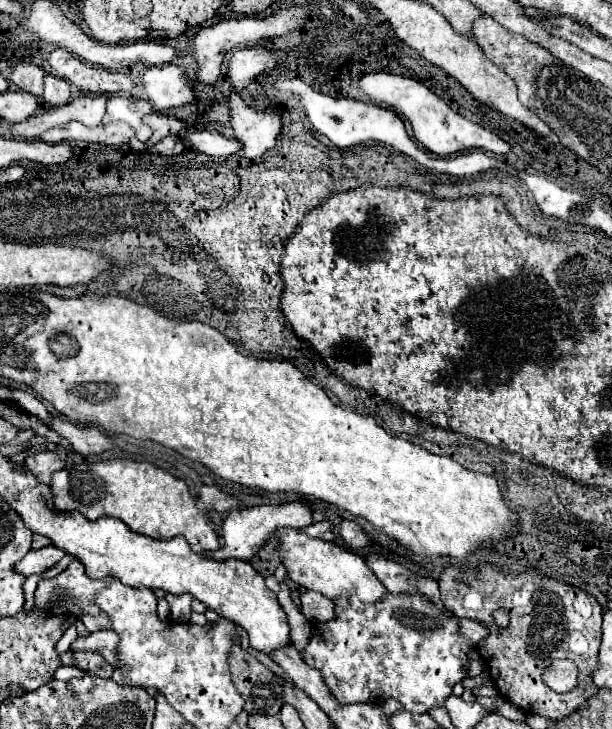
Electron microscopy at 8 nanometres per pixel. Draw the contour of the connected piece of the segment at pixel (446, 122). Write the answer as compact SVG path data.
M370 73L360 79L360 89L370 97L370 101L390 107L396 113L404 115L414 129L414 137L430 153L440 157L450 157L454 153L464 153L470 149L484 149L484 151L490 151L496 155L506 155L510 151L510 145L504 143L498 135L494 135L492 131L454 113L438 95L434 95L420 81L414 81L414 79L408 79L402 75L392 75L392 73Z

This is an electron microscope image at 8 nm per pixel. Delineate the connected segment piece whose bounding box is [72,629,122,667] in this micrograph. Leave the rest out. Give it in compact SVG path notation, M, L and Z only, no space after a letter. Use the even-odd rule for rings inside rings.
M96 631L96 633L90 633L88 637L78 637L74 643L72 643L72 649L74 651L96 651L100 653L112 667L118 667L122 665L118 661L118 655L116 655L116 647L118 647L118 635L114 631Z

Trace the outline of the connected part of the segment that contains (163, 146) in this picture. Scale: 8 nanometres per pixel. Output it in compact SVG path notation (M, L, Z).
M166 137L152 145L148 151L156 155L180 155L180 151L184 151L184 143L178 137Z

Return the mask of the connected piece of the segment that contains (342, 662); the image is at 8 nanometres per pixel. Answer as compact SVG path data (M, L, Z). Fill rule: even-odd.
M388 593L374 605L362 603L356 595L340 595L340 599L334 599L334 613L334 619L328 623L312 625L312 635L302 649L302 659L306 665L322 673L326 687L340 705L398 699L412 713L428 713L434 707L442 707L452 695L452 687L468 675L470 659L466 651L470 651L472 645L460 633L458 621L448 617L422 595Z

